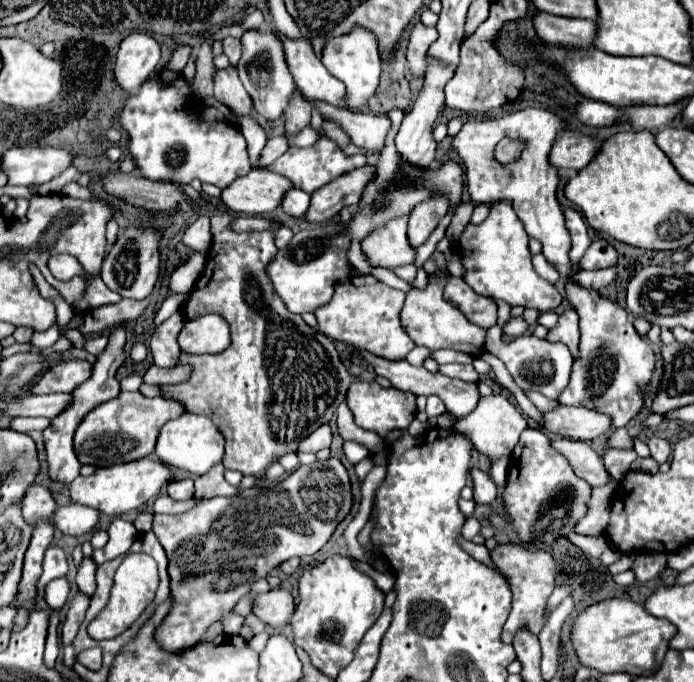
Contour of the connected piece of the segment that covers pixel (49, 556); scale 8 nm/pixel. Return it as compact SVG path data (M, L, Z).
M50 546L46 550L46 556L44 556L44 572L42 572L40 580L38 580L38 606L40 608L46 606L46 602L44 602L44 588L46 588L46 584L56 580L56 578L66 576L66 572L68 572L66 554L58 546Z

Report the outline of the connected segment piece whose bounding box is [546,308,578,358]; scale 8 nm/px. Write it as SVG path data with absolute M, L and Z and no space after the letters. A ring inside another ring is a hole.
M572 308L564 310L556 322L554 328L548 330L546 340L562 342L572 352L572 358L578 356L578 314L572 312Z

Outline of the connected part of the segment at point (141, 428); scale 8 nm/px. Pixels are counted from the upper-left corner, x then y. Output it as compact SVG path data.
M120 392L116 398L92 408L74 434L74 450L80 464L112 466L146 458L154 452L156 436L168 420L182 416L186 406L180 400L148 398L140 392Z

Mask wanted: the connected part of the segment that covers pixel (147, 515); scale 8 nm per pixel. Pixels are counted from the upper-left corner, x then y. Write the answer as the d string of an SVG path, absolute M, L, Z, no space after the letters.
M140 512L140 514L136 516L136 520L134 520L133 524L140 534L150 532L150 526L152 526L152 512Z

